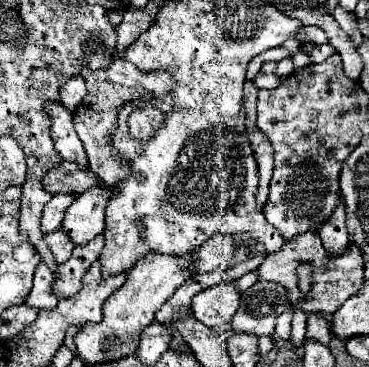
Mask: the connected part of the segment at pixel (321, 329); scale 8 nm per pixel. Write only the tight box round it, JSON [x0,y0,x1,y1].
[306,314,330,346]

